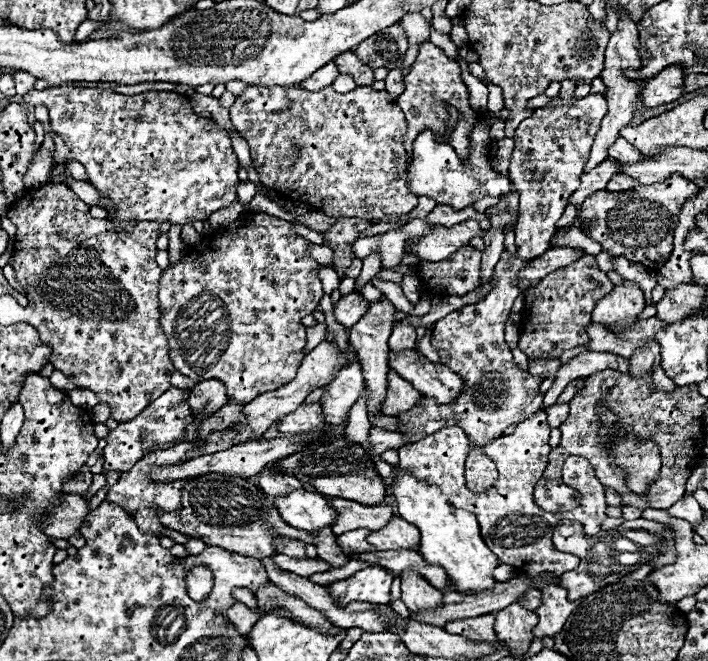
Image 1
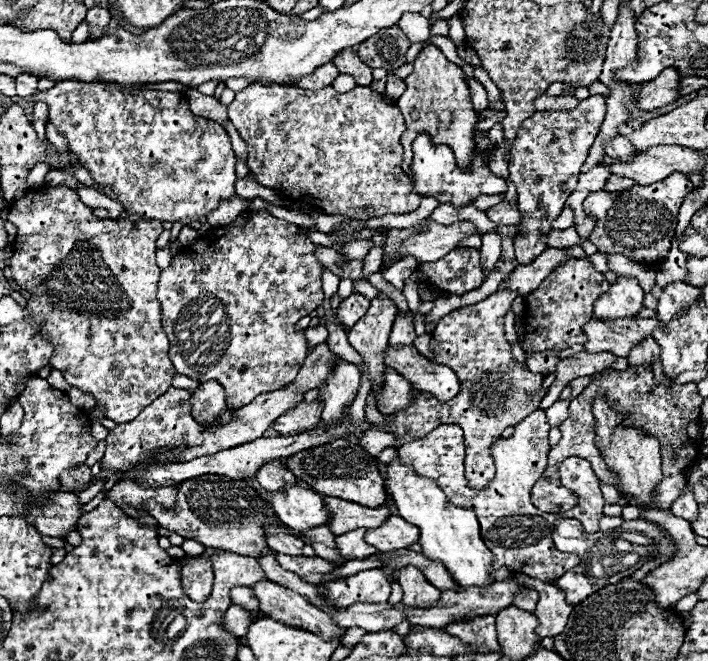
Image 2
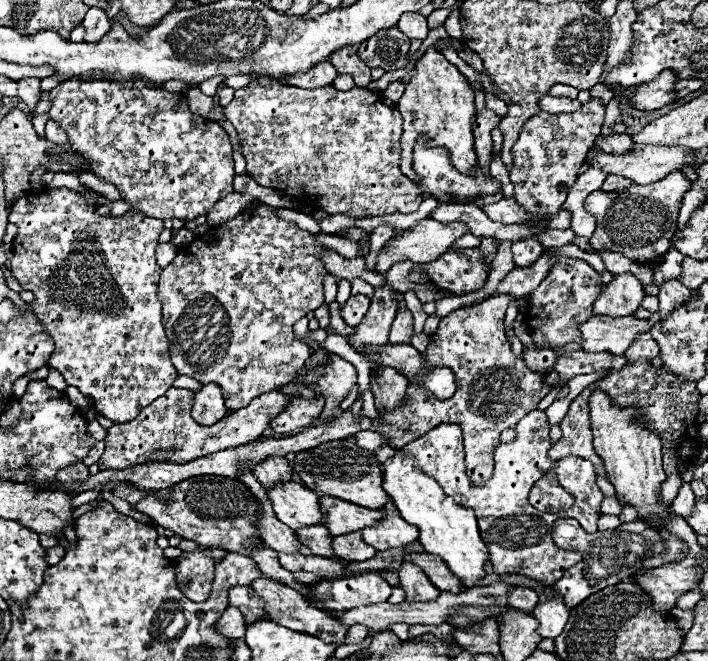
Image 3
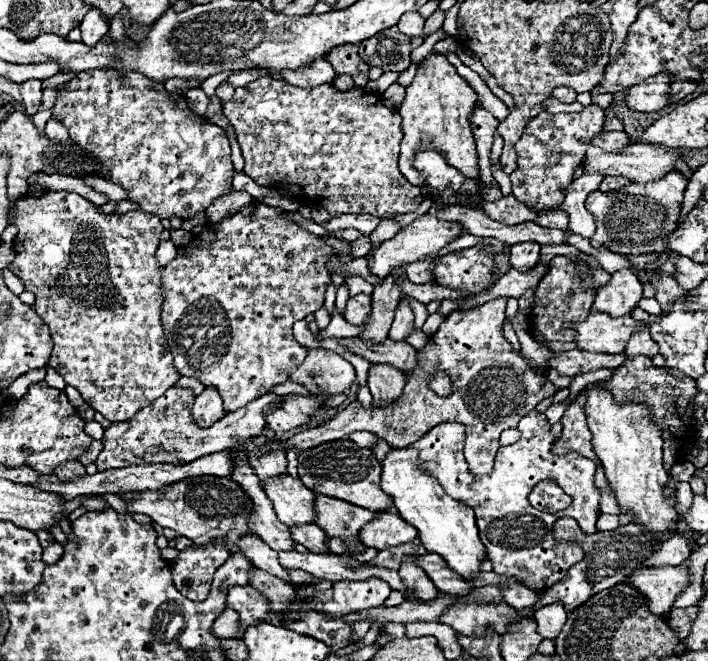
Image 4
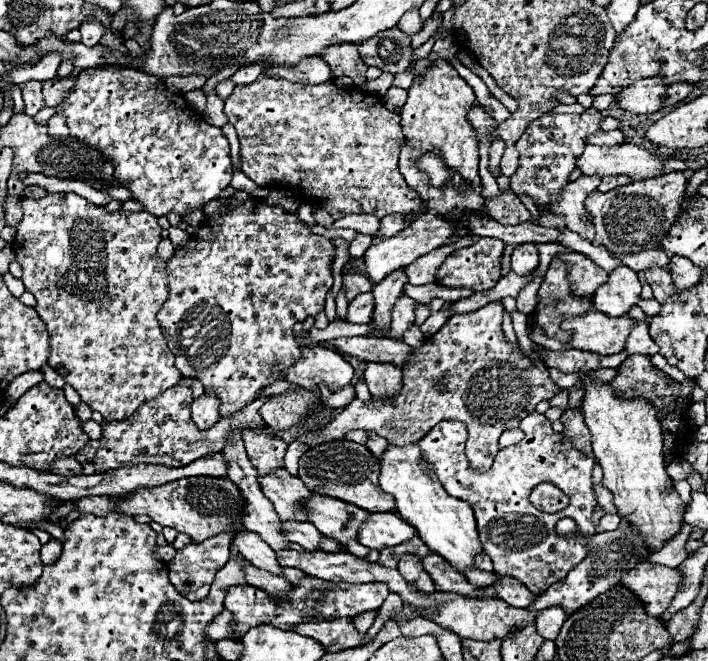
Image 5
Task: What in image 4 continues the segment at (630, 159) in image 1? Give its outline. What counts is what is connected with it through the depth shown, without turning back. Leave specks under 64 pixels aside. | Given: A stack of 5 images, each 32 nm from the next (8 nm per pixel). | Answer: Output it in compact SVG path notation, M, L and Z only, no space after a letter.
M600 132L592 142L598 144L600 148L606 148L608 152L610 150L622 150L622 148L630 146L630 138L624 132Z

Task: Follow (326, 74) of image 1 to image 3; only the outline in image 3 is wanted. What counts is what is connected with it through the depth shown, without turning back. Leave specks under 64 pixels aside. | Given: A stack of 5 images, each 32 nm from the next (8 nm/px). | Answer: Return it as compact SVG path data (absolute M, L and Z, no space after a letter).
M320 62L318 66L314 66L314 68L312 68L310 72L306 72L306 74L290 76L288 82L294 84L294 86L300 86L300 88L314 90L314 88L322 88L322 86L332 84L336 76L338 76L338 72L336 72L336 68L334 68L330 62Z

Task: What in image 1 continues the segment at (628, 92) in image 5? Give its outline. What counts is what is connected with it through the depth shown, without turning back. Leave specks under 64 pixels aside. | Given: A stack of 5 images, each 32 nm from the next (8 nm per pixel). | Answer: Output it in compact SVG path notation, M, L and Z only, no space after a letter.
M674 64L664 68L656 78L644 84L644 90L640 92L642 104L646 108L654 108L678 100L684 94L684 78L686 78L684 66Z

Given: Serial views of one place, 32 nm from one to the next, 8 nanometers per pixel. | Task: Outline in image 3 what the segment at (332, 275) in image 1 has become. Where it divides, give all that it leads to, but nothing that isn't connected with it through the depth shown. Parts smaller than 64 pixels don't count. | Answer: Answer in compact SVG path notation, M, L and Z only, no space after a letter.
M326 274L326 280L324 280L324 294L326 294L326 304L330 304L330 302L336 298L336 290L338 290L336 276L332 276L332 274Z

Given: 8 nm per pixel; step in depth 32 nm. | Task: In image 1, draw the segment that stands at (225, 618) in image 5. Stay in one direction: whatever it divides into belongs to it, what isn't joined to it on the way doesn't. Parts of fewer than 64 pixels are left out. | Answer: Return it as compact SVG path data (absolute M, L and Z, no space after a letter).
M234 604L234 608L230 608L230 612L228 612L228 618L230 618L230 624L234 624L240 632L244 632L244 634L248 634L250 632L250 628L252 628L252 624L256 624L260 618L262 618L264 614L262 614L262 610L260 610L260 606L256 606L256 608L246 608L246 604Z

